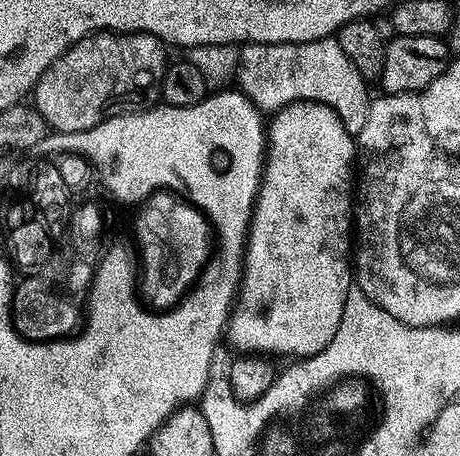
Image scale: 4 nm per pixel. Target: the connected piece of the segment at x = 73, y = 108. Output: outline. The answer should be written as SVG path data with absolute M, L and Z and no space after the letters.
M103 32L75 42L37 80L31 93L37 113L54 133L82 132L112 116L140 112L161 100L166 45L146 32Z

